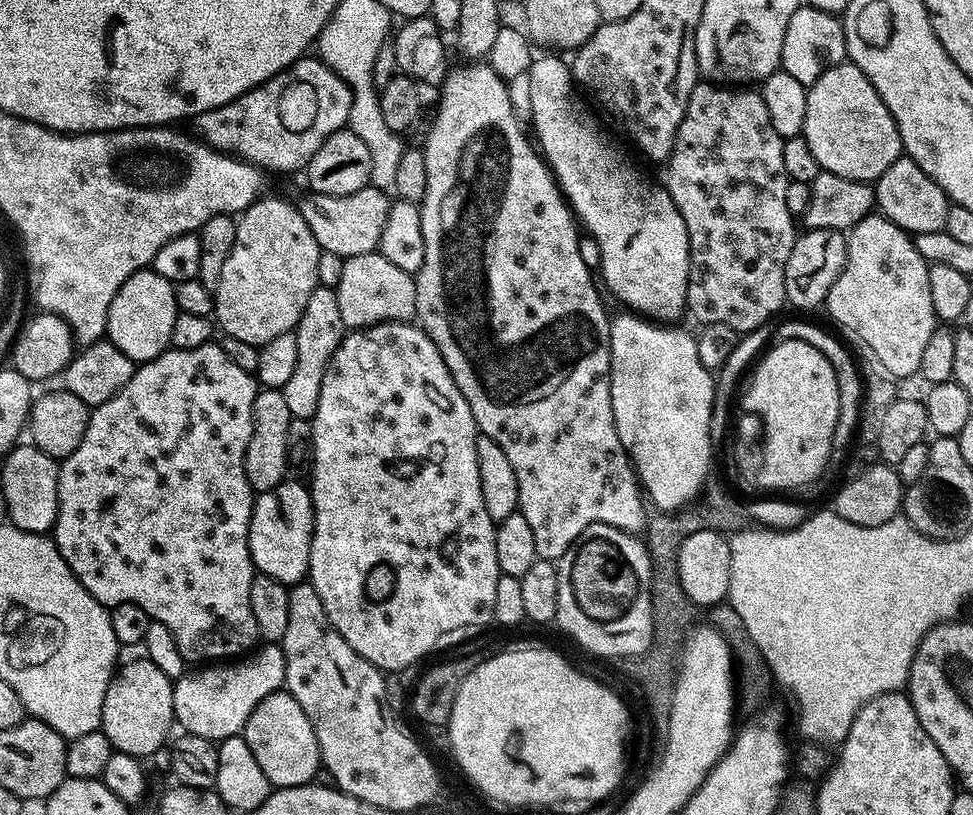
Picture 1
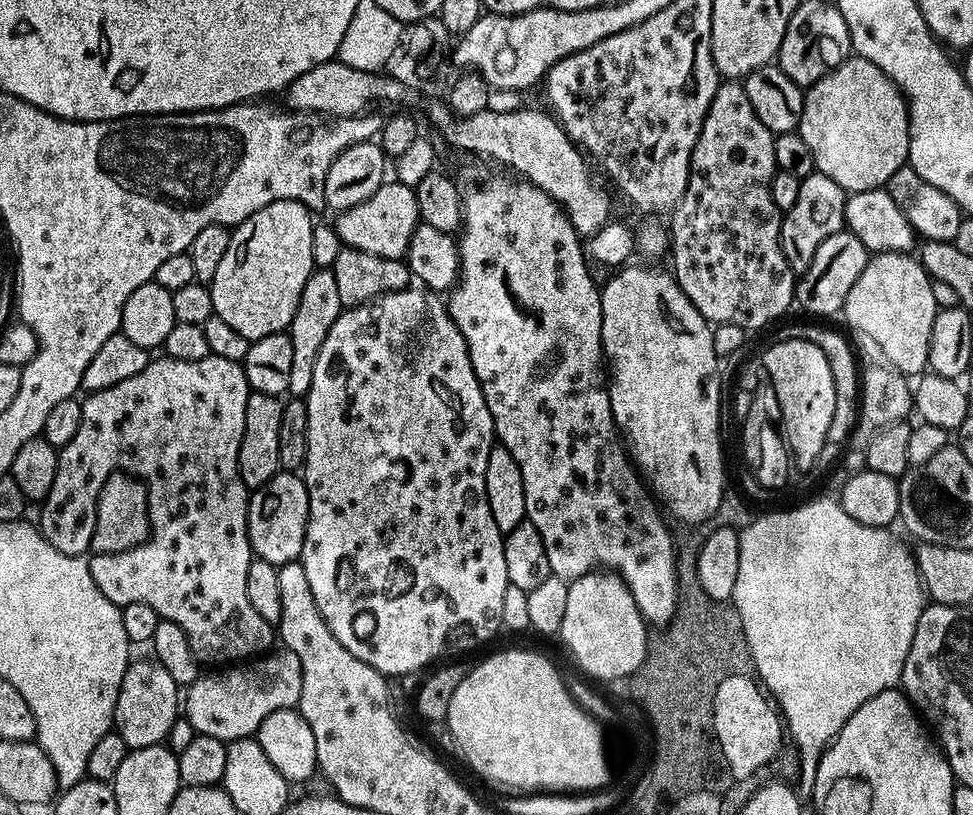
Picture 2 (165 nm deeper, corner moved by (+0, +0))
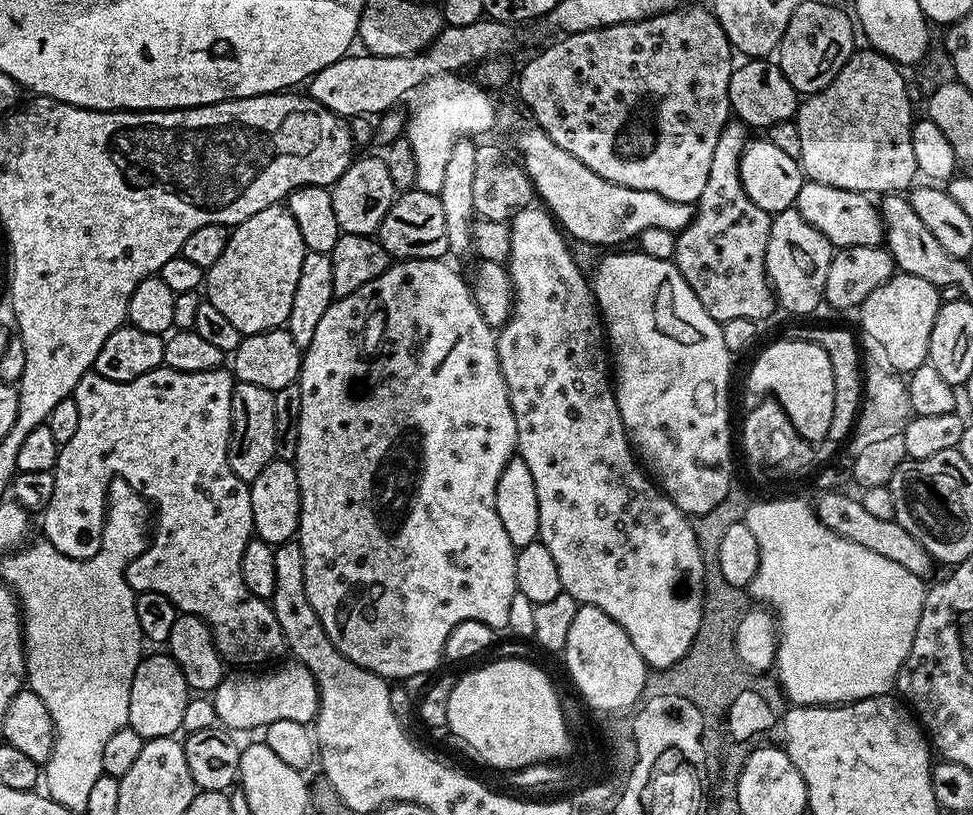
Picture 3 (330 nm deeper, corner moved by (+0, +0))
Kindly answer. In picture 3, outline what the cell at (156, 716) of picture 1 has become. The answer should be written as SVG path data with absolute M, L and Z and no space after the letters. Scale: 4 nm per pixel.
M167 654L145 655L138 670L134 670L134 682L130 682L128 727L138 730L145 740L176 736L181 731L182 713L186 710L189 698L190 689L186 678L182 678L182 670L178 670L178 662L174 662Z

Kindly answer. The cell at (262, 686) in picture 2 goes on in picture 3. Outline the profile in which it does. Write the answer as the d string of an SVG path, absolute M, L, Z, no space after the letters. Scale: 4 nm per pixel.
M281 663L267 670L248 670L245 676L239 676L236 670L229 671L210 696L217 721L225 729L237 733L247 728L263 730L274 722L302 722L311 725L315 721L316 711L320 709L316 683L304 664L291 663Z

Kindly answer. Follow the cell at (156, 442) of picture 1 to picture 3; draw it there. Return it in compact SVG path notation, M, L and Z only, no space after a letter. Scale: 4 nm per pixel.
M161 366L150 370L146 374L142 374L138 378L134 378L130 382L114 382L113 380L107 380L101 376L95 374L89 374L81 378L76 387L74 393L74 399L76 405L78 406L78 430L74 434L74 438L70 438L70 442L66 442L60 446L60 453L56 459L56 467L52 472L52 477L54 478L54 495L50 498L50 506L46 506L42 513L42 519L44 519L44 532L42 532L43 539L49 540L54 546L54 550L58 550L66 558L71 560L89 560L94 558L94 554L100 551L100 542L104 538L104 533L106 531L106 525L104 522L104 514L108 511L108 506L110 503L110 497L108 494L108 487L110 482L114 479L124 480L126 483L133 488L136 492L140 493L145 500L149 501L153 509L156 508L160 511L160 517L155 517L154 520L154 535L151 537L150 543L145 547L144 551L140 553L139 556L134 556L129 559L128 567L124 570L124 577L128 580L128 585L132 587L133 592L139 594L141 592L153 592L154 594L162 594L166 598L170 598L172 605L177 608L181 613L187 614L189 616L200 616L208 623L208 627L212 630L212 637L216 643L216 649L220 652L220 657L232 666L240 666L236 664L248 664L244 666L268 666L273 662L279 661L280 655L285 655L286 645L284 642L284 635L282 634L282 626L278 626L278 618L274 614L271 603L269 601L258 598L254 594L250 594L250 590L246 590L246 582L242 582L242 550L246 550L249 540L253 539L254 533L252 531L252 507L250 506L250 487L242 478L238 478L238 474L234 474L234 470L230 470L230 462L228 461L228 443L230 442L230 430L232 429L232 385L234 383L234 377L227 367L221 366L215 368L214 370L202 370L201 372L183 372L182 370L174 370L167 366Z

